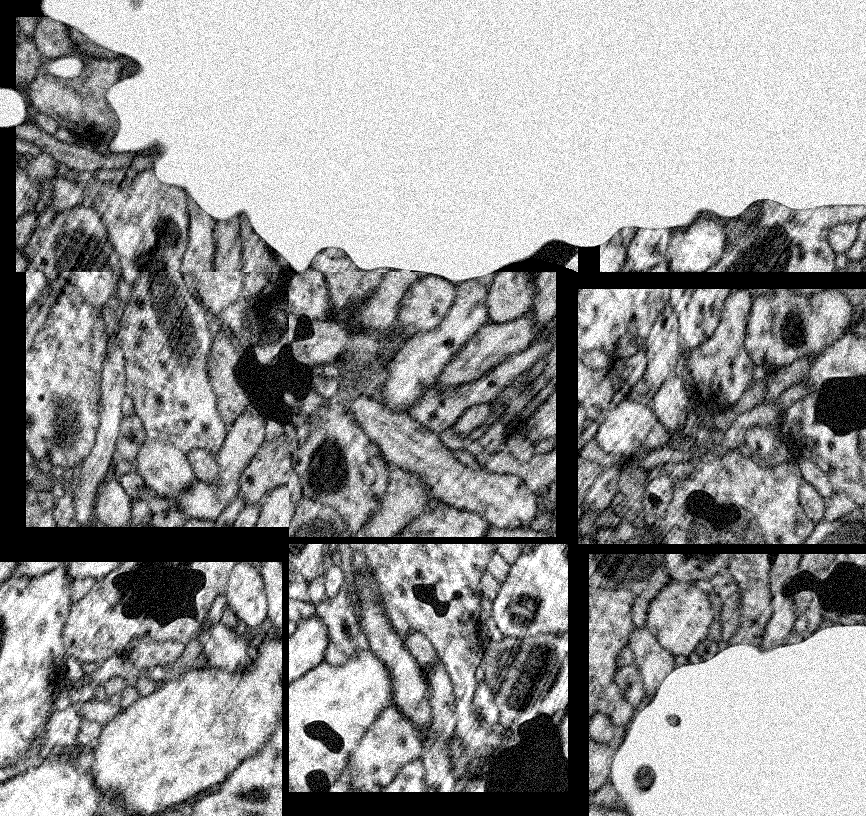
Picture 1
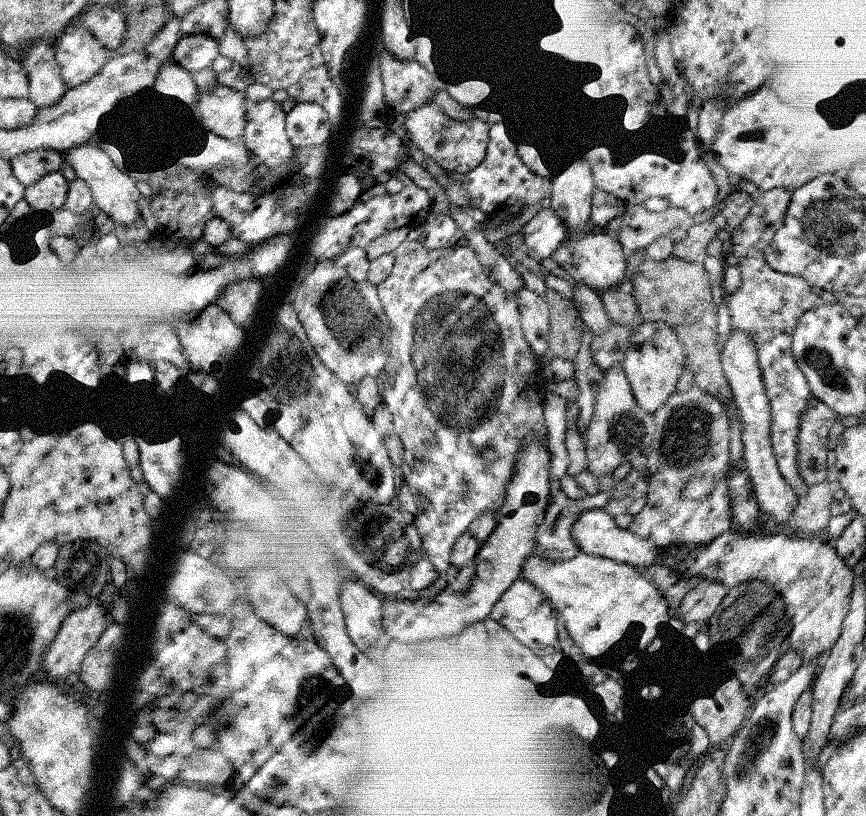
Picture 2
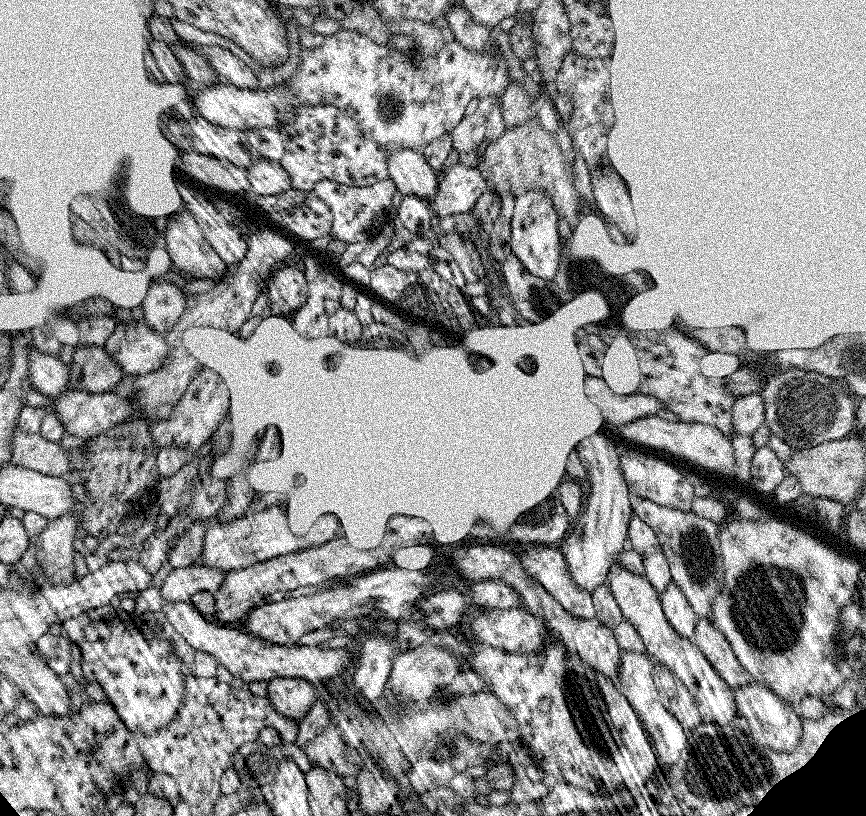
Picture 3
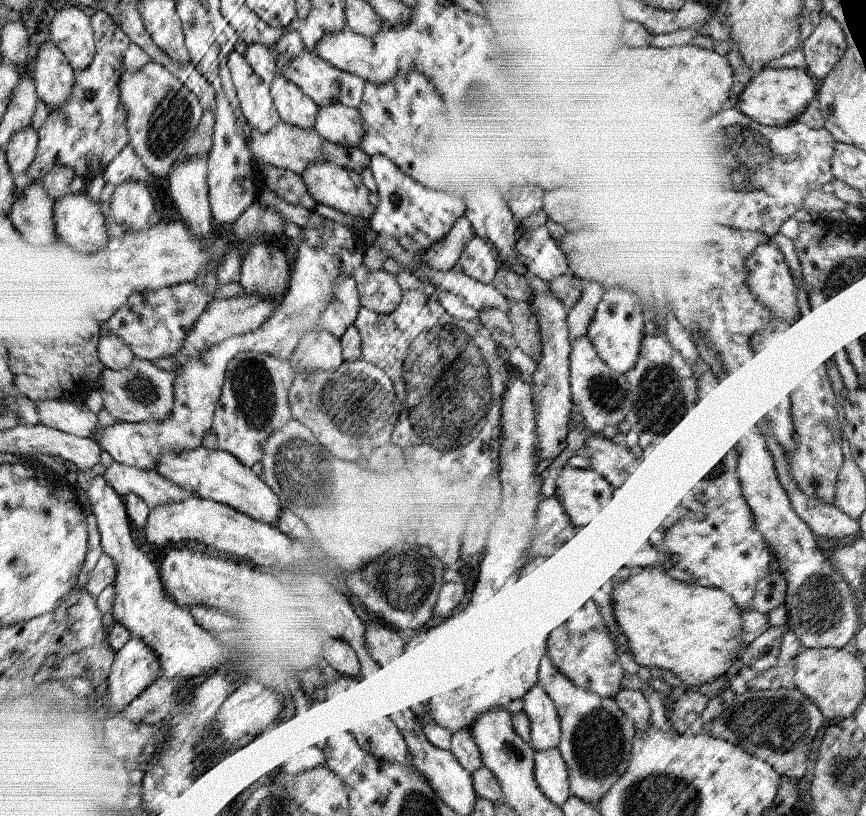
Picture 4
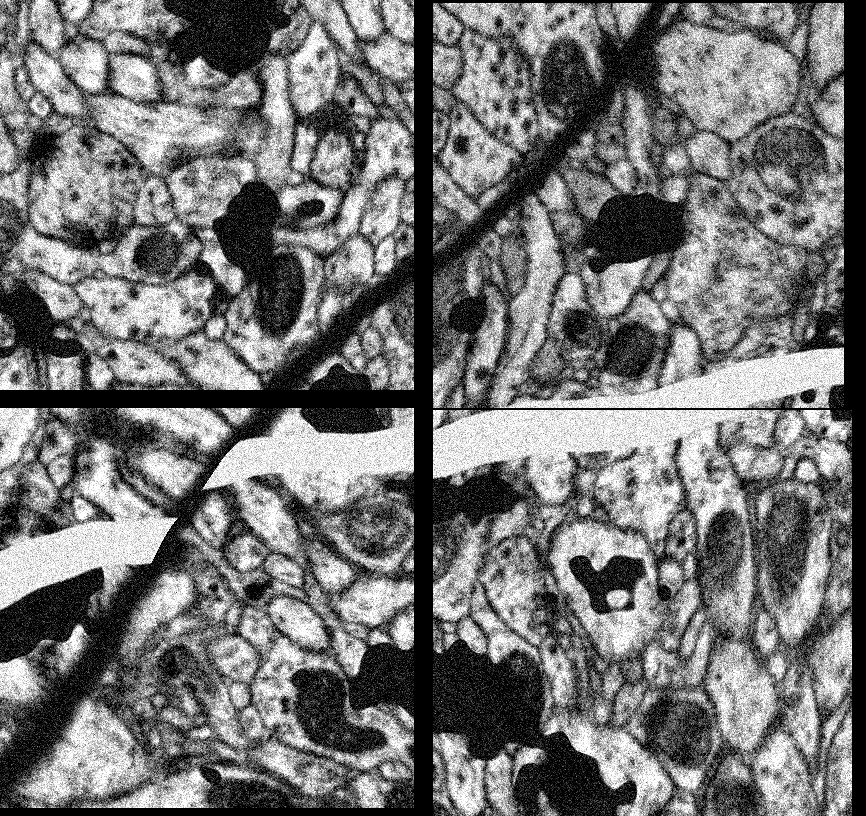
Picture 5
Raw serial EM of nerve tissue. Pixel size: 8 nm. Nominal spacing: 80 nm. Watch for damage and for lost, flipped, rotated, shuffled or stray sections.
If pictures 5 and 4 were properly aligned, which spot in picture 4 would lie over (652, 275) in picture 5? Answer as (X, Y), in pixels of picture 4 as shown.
(646, 309)

